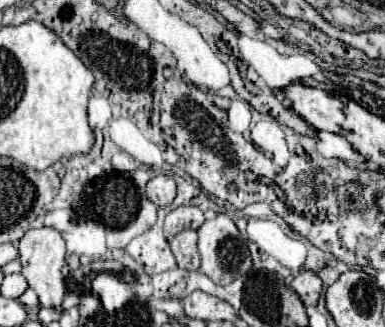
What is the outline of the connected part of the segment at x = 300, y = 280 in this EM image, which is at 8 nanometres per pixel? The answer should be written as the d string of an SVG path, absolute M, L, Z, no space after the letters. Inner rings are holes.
M303 270L295 276L295 280L291 282L291 288L299 294L305 306L317 306L321 290L323 290L323 282L315 272Z

